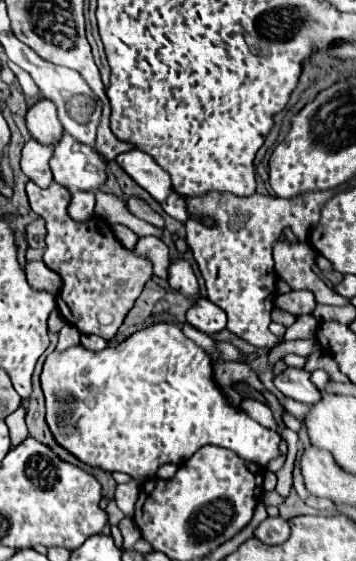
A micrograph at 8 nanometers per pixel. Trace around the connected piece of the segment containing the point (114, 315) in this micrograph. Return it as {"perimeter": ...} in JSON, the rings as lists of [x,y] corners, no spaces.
{"perimeter":[[[34,182],[26,184],[30,206],[46,220],[46,254],[44,264],[58,272],[64,280],[60,290],[60,314],[68,324],[74,324],[82,334],[96,334],[112,340],[116,330],[132,310],[136,298],[152,278],[152,262],[136,252],[126,250],[114,236],[108,222],[92,218],[86,222],[72,220],[68,214],[70,192],[60,184],[40,188]]]}

